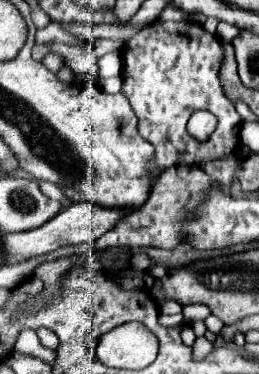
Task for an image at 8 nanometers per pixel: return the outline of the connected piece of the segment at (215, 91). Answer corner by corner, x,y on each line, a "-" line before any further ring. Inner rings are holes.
157,20
155,24
143,28
137,36
133,36
127,42
125,54
125,68
123,68
123,94
131,102
137,118
139,118
139,134
145,136
147,142
155,144
155,156
151,160
153,166
151,170
151,184
155,184
161,176
171,166
199,166
201,162
209,162
221,156
231,156
239,148
239,128
241,128
241,118
235,110
235,106
227,100
227,96
221,92
221,82
217,82
217,68
223,60
223,48
217,42
217,36
201,28
199,24
193,22
161,22
-
197,110
209,110
217,116
219,124
217,130
211,134
207,142
195,140
187,130
185,124
189,116

